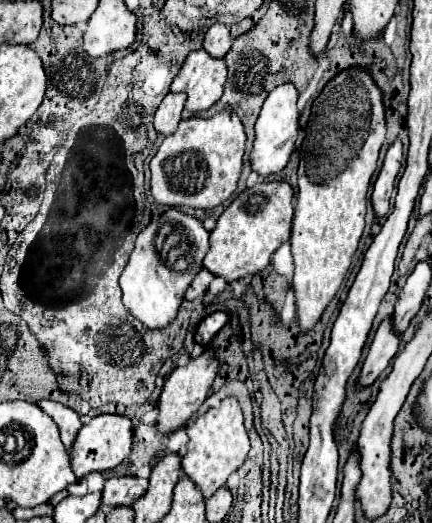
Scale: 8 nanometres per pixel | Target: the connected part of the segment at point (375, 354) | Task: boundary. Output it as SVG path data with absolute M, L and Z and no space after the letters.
M385 318L379 324L379 328L377 328L377 332L373 336L373 342L369 346L369 354L365 356L361 372L357 376L357 382L355 382L357 388L371 386L379 378L379 374L387 368L391 358L397 354L401 336L397 336L393 332L393 326L389 326L389 324L391 324L389 318Z

